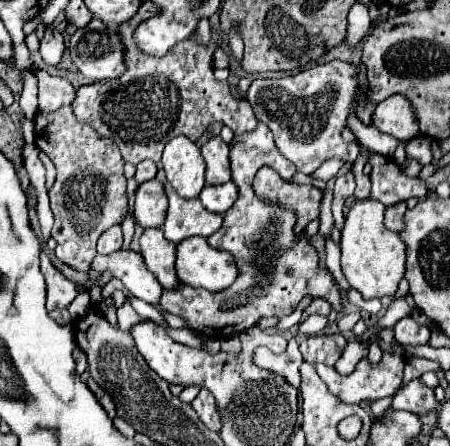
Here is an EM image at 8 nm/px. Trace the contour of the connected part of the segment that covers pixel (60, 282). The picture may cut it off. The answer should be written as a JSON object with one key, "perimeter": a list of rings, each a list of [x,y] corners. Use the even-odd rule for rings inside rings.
{"perimeter":[[[41,253],[41,273],[47,281],[47,311],[65,309],[77,297],[77,287],[73,281],[65,279],[49,261],[45,253]]]}

